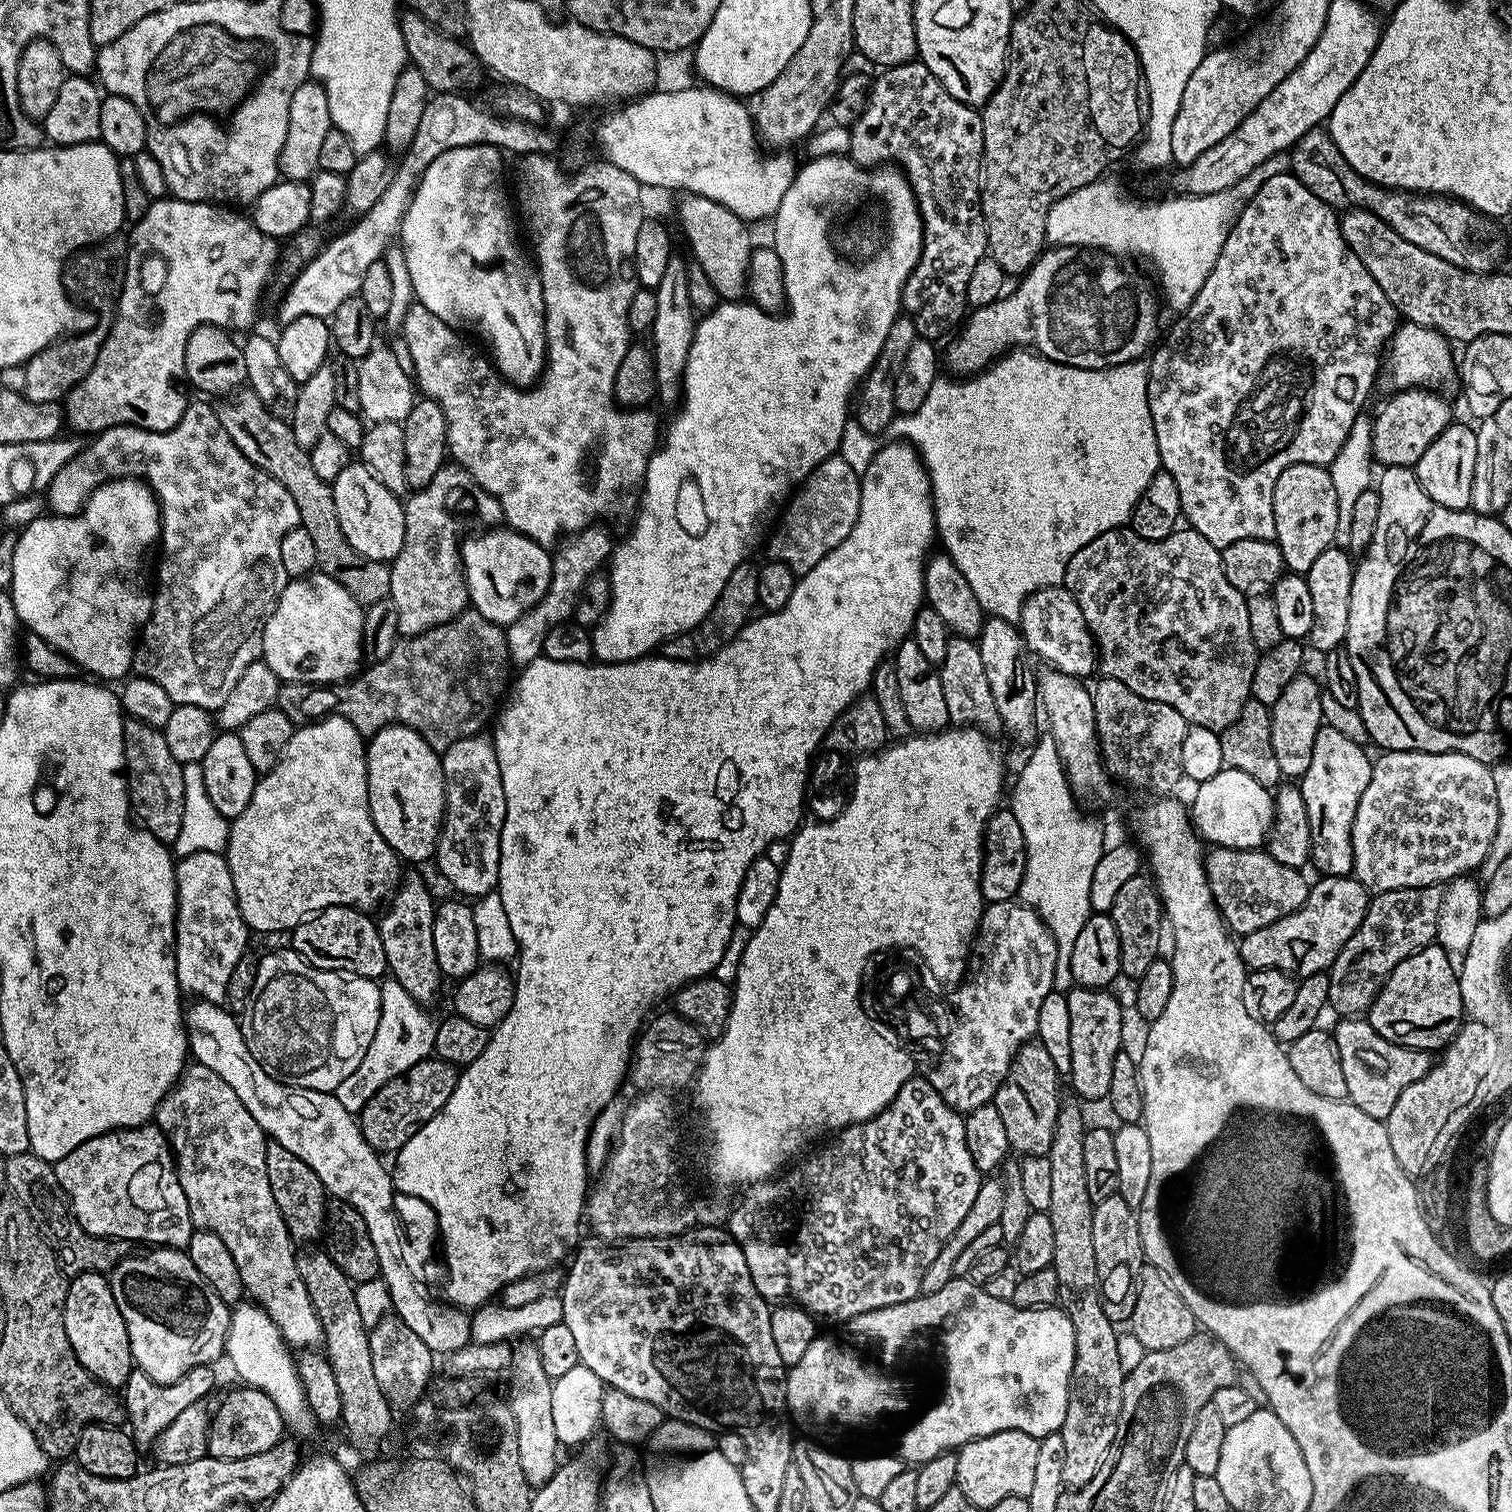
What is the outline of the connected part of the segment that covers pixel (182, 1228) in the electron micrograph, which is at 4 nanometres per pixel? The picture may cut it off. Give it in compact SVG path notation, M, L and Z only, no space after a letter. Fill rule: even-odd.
M155 1123L139 1128L118 1128L82 1142L66 1158L55 1161L56 1177L68 1195L70 1211L91 1236L107 1236L114 1240L145 1240L148 1246L187 1249L194 1231L190 1206L182 1194L182 1182L176 1173L176 1162L167 1135Z

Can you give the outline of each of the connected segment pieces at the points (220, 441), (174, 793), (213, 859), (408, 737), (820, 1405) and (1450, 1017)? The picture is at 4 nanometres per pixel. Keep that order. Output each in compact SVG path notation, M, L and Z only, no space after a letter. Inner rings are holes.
M196 402L189 403L188 408L182 414L182 418L177 424L170 430L165 432L151 432L145 428L135 428L129 424L119 424L113 428L108 428L106 431L91 437L92 444L86 444L81 447L79 454L66 462L66 466L62 466L62 470L58 470L58 474L54 474L54 478L46 486L46 492L48 492L48 500L46 496L46 504L48 504L53 513L57 516L78 516L83 513L84 505L88 503L92 492L98 490L102 485L108 483L109 480L122 480L125 478L143 478L148 487L156 493L157 501L160 505L160 539L158 541L158 556L160 552L160 568L158 564L158 576L160 572L160 581L155 581L154 584L154 607L152 614L170 614L170 606L176 604L176 600L182 600L182 598L190 598L192 602L182 602L182 606L188 606L190 608L190 614L202 614L206 612L198 622L192 624L192 630L190 630L190 654L192 654L192 662L194 666L186 664L190 668L190 676L188 676L188 688L186 688L186 666L180 664L180 666L154 666L152 662L154 660L148 660L148 654L152 656L150 650L146 650L144 658L142 660L134 660L134 668L139 675L144 676L147 672L152 674L158 674L158 676L172 676L176 682L168 682L163 684L166 686L166 690L170 690L170 698L173 705L188 704L190 702L196 702L196 706L206 708L209 710L215 710L222 706L222 702L226 702L226 694L230 694L230 690L234 690L234 682L238 682L238 678L242 678L242 674L246 670L246 666L250 666L256 660L261 659L262 656L262 634L264 633L264 627L268 621L268 616L275 610L276 603L280 600L280 595L284 587L288 585L289 576L286 574L286 566L282 566L282 538L292 528L297 527L300 522L300 515L298 514L298 506L294 506L294 498L290 498L290 494L283 488L280 483L274 478L270 478L270 474L266 474L262 470L258 470L251 464L251 462L245 458L242 454L242 450L238 450L238 446L234 446L234 442L230 442L230 438L226 434L226 430L222 430L222 422L218 422L216 417L216 409L211 403L208 404L196 404ZM210 578L214 578L214 586L216 586L216 602L218 598L240 598L240 600L230 600L230 602L224 602L220 608L212 608L212 598L210 598Z
M128 718L124 722L124 771L128 785L128 802L135 823L151 834L161 844L175 845L178 830L182 830L182 814L184 813L184 769L174 760L170 749L166 746L163 731L154 726L146 726L146 722Z
M195 852L181 856L176 866L176 934L174 937L174 955L176 957L176 977L185 993L193 992L193 997L208 1000L212 1004L223 1005L228 995L230 974L234 966L249 951L248 923L238 910L234 882L230 878L228 861L219 852Z
M401 724L378 730L366 744L368 757L368 805L378 834L395 850L401 861L428 860L436 855L436 843L444 824L444 765L441 753L433 750L417 732Z
M954 1278L950 1282L946 1282L946 1286L942 1286L942 1290L924 1292L923 1294L917 1296L916 1299L911 1300L910 1302L902 1302L898 1306L886 1306L882 1310L870 1310L866 1314L858 1314L853 1320L847 1321L847 1323L845 1323L841 1328L844 1329L842 1329L837 1336L824 1336L824 1334L817 1335L816 1340L814 1342L810 1342L810 1347L806 1350L806 1354L802 1354L802 1362L791 1365L786 1372L786 1391L788 1394L789 1409L791 1409L795 1415L797 1412L798 1415L805 1416L805 1418L821 1432L821 1434L819 1433L821 1437L829 1436L829 1438L824 1438L827 1438L829 1441L837 1440L837 1442L832 1441L837 1445L861 1444L861 1446L864 1447L861 1449L864 1450L876 1450L881 1448L885 1452L890 1452L899 1456L901 1460L907 1462L909 1465L919 1466L924 1464L930 1458L934 1458L938 1454L958 1450L966 1442L977 1440L983 1436L989 1436L995 1432L1018 1430L1037 1438L1048 1436L1051 1432L1058 1432L1062 1426L1062 1422L1066 1418L1066 1406L1068 1405L1068 1383L1072 1377L1072 1367L1074 1366L1076 1351L1074 1350L1074 1326L1070 1326L1070 1318L1066 1315L1066 1313L1064 1313L1063 1308L1059 1306L1049 1306L1047 1308L1020 1308L1017 1304L1013 1304L1011 1300L999 1300L998 1298L992 1297L990 1294L986 1294L984 1287L979 1284L975 1284L971 1278Z
M1433 942L1398 962L1368 1007L1366 1019L1371 1028L1398 1046L1420 1048L1429 1054L1443 1049L1456 1037L1466 1016L1458 968L1452 960L1449 953Z

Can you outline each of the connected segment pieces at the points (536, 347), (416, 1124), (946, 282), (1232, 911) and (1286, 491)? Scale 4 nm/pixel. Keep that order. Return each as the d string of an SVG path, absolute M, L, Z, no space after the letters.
M489 144L455 148L446 150L446 154L438 154L438 158L426 166L420 184L408 203L398 240L404 250L412 290L418 303L450 327L481 336L488 343L487 351L496 371L517 388L530 388L544 375L546 367L544 291L539 271L535 267L528 268L520 253L520 244L512 233L508 196L500 181L504 176L503 158L501 149Z
M429 1058L410 1066L410 1070L406 1070L401 1076L390 1078L390 1082L386 1082L386 1086L382 1086L382 1090L378 1090L378 1094L374 1094L374 1098L370 1098L370 1102L366 1102L366 1106L358 1113L360 1130L366 1142L381 1154L399 1152L402 1146L406 1146L406 1142L410 1142L410 1138L414 1138L414 1134L418 1134L420 1127L430 1122L430 1118L434 1118L434 1114L438 1114L442 1106L446 1106L450 1094L454 1094L454 1086L458 1086L459 1077L457 1065L439 1058Z
M899 64L885 68L879 74L881 76L877 75L872 81L864 113L851 125L848 152L854 163L864 168L895 165L907 177L920 211L923 244L920 257L904 286L902 308L911 316L917 337L936 342L943 332L951 333L965 319L970 274L988 252L988 235L984 229L984 216L980 212L980 181L984 162L982 118L973 105L958 102L958 98L954 98L950 90L946 90L946 86L930 74L925 64Z
M1216 846L1211 851L1204 856L1204 869L1212 891L1212 901L1225 925L1237 937L1262 930L1262 926L1270 926L1270 922L1278 922L1278 918L1286 918L1286 914L1298 910L1306 902L1310 880L1303 876L1305 873L1299 868L1274 862L1267 850Z
M1323 464L1286 466L1286 470L1278 474L1278 482L1274 482L1272 509L1276 527L1275 542L1280 547L1285 569L1288 572L1307 574L1310 566L1314 566L1318 554L1322 554L1322 550L1333 547L1336 542L1334 530L1338 530L1338 493L1334 491L1334 478L1331 471Z

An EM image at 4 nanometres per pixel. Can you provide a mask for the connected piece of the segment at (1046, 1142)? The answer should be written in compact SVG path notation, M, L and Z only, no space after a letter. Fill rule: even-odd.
M1039 1042L1023 1044L1012 1059L1008 1076L1000 1083L994 1103L1002 1114L1002 1126L1006 1126L1006 1138L1013 1153L1025 1156L1047 1156L1054 1142L1054 1126L1058 1122L1058 1110L1062 1099L1060 1092L1062 1074L1054 1066L1046 1046Z

